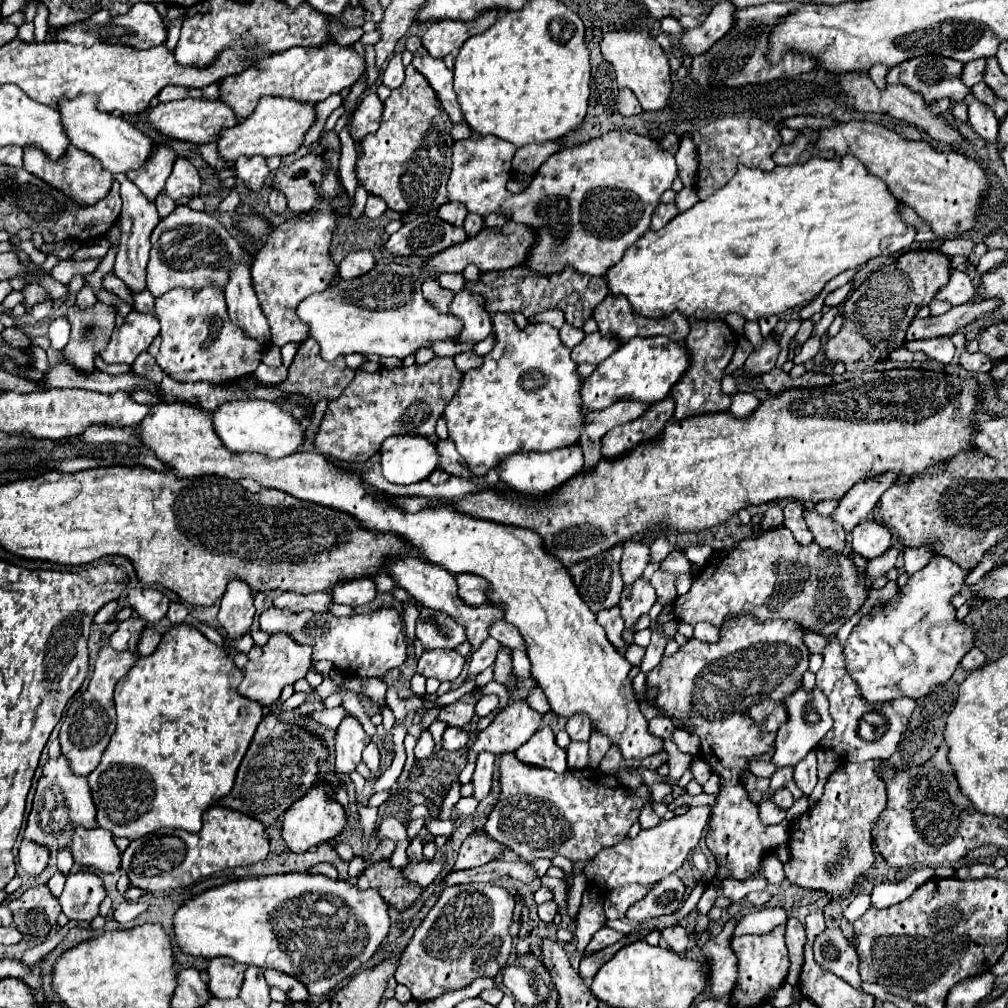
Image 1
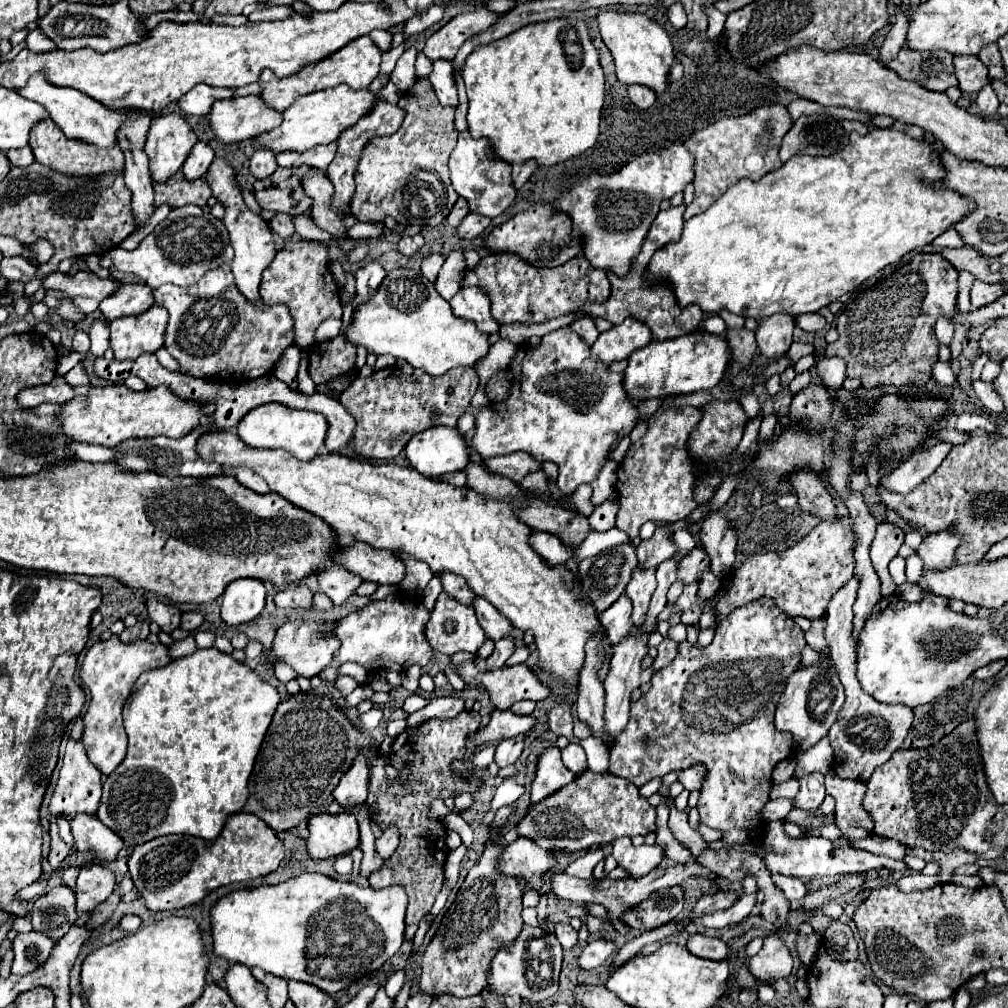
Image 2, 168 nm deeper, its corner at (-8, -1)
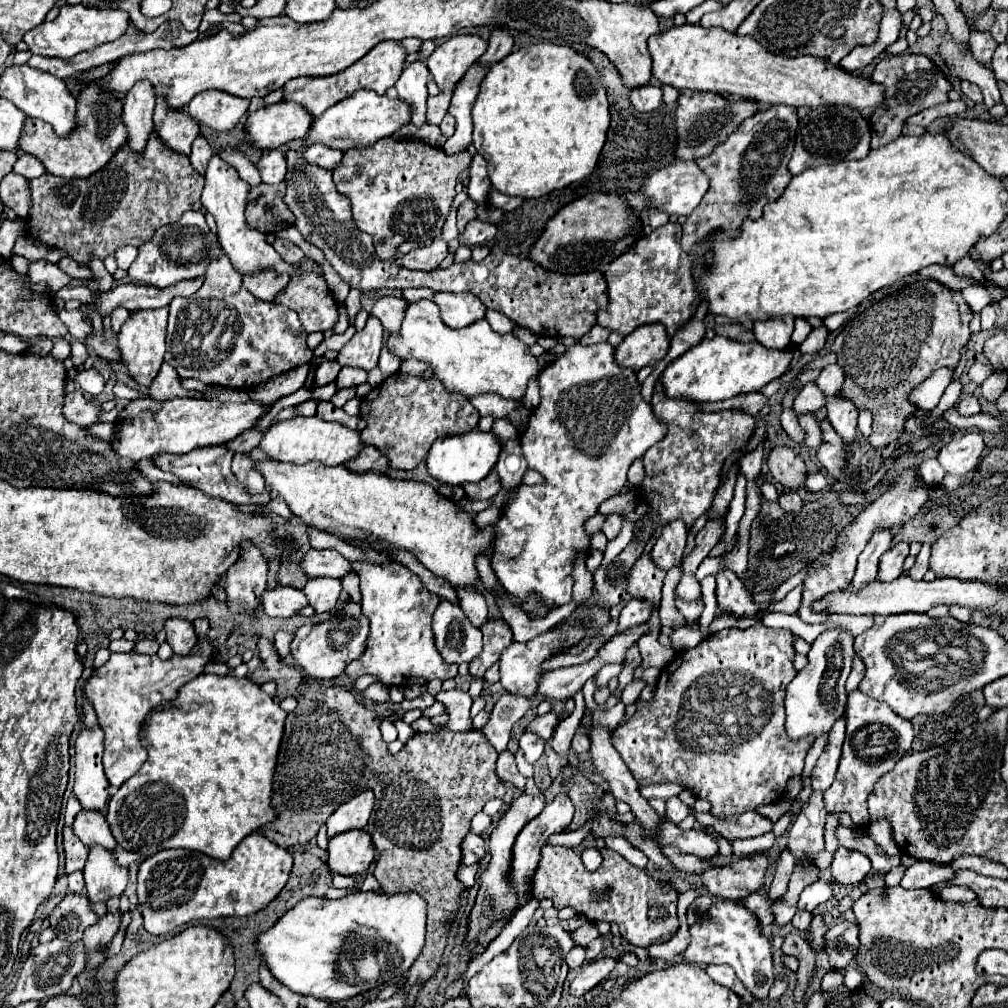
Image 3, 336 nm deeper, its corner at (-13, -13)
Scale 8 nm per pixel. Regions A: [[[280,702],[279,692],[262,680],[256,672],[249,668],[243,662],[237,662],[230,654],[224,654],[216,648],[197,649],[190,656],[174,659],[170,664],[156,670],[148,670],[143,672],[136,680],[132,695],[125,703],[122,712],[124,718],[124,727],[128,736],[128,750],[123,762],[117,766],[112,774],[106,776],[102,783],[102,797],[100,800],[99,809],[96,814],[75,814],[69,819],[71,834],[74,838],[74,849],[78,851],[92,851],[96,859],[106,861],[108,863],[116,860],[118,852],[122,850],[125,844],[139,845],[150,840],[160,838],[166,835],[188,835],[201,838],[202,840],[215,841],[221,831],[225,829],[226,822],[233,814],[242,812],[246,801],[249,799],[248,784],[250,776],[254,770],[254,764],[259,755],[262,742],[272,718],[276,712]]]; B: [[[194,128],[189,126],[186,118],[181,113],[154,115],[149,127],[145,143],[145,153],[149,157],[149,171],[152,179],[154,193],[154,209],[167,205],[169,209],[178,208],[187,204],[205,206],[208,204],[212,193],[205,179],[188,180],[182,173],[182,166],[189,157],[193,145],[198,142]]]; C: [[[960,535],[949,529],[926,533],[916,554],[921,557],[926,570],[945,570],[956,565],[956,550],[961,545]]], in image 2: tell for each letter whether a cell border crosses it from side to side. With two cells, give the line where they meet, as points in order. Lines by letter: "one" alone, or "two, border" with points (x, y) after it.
A: two, border (95, 815), (112, 829), (122, 839), (124, 844)
B: two, border (181, 169), (162, 182), (152, 181)
C: one

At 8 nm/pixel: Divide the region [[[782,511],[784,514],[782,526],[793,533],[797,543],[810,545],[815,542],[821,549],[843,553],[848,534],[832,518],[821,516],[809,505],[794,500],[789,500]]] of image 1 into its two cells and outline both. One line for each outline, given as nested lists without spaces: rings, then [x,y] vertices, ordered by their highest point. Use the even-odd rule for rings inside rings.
[[[789,500],[782,509],[784,514],[784,522],[782,526],[790,530],[793,533],[795,540],[800,545],[810,545],[814,543],[813,535],[811,534],[809,527],[805,522],[805,508],[806,505],[798,501]]]
[[[806,505],[804,517],[814,542],[820,545],[821,549],[838,554],[843,553],[848,534],[845,533],[841,525],[838,525],[830,517],[821,516],[809,505]]]

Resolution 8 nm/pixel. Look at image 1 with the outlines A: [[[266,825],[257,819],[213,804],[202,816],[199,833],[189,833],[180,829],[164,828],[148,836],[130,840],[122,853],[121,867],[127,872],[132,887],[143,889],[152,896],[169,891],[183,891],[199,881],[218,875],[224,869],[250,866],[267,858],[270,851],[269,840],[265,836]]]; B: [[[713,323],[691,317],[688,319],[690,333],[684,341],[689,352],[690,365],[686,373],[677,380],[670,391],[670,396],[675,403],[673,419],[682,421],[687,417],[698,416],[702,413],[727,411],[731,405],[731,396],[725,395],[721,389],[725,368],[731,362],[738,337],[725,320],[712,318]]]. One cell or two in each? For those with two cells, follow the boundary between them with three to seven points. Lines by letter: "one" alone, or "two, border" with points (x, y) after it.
A: one
B: one

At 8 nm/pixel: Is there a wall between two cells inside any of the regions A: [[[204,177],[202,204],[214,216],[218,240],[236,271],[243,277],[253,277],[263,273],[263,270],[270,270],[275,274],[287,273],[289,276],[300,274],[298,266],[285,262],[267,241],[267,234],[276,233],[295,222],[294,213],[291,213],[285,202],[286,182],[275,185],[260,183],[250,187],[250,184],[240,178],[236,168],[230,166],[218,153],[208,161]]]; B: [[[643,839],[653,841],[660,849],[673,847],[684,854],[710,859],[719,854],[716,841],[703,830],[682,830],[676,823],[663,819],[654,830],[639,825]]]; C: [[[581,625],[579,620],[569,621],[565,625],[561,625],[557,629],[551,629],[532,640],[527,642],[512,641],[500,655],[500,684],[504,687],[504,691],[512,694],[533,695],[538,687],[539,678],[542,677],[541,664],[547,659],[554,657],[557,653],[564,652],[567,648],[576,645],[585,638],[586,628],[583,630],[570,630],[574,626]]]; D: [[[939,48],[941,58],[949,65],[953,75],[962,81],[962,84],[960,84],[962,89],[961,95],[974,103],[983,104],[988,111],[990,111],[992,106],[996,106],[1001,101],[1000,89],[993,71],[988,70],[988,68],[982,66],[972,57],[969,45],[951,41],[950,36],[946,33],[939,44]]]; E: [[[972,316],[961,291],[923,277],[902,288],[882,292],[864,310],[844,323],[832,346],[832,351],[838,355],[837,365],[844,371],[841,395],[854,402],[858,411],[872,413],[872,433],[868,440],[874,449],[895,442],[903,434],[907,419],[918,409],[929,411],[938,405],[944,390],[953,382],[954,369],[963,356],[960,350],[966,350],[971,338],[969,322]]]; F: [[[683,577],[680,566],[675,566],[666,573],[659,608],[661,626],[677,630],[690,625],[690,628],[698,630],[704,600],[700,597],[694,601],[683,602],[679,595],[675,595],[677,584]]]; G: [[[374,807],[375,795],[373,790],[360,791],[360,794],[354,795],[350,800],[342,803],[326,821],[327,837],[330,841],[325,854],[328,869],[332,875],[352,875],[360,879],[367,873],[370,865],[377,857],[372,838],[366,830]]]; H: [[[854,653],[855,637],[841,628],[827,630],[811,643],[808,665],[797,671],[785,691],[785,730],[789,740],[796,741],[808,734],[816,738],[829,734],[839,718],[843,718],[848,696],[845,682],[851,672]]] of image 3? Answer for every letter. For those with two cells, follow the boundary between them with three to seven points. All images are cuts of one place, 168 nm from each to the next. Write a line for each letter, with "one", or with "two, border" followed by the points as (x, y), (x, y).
A: two, border (251, 187), (244, 212), (245, 219), (251, 226), (259, 229), (266, 235)
B: one
C: one
D: two, border (961, 80), (968, 79), (979, 87), (982, 103)
E: two, border (953, 369), (946, 366), (939, 367), (909, 394), (909, 398), (919, 408)
F: two, border (676, 595), (675, 605), (689, 624)
G: two, border (365, 829), (347, 829), (333, 835), (329, 839)
H: one

